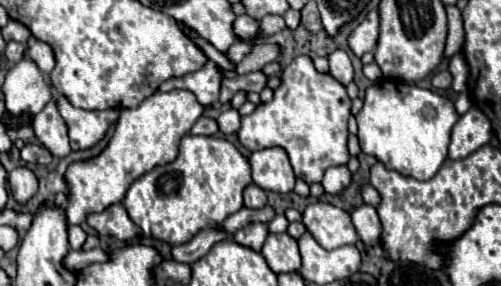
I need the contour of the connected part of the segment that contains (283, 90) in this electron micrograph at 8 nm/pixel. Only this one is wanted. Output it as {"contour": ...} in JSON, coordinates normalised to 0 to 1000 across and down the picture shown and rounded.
{"contour":[[[591,199],[561,262],[561,297],[545,318],[537,360],[513,367],[513,381],[481,409],[477,493],[497,521],[529,521],[557,507],[577,535],[585,598],[617,647],[645,626],[653,584],[689,577],[693,535],[693,416],[701,402],[701,346],[689,304],[657,255],[637,255],[621,199]]]}

